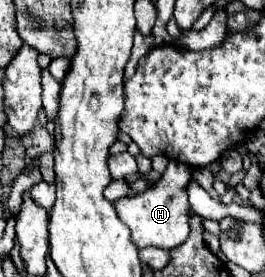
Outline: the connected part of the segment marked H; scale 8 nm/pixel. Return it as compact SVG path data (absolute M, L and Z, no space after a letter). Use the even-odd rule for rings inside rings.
M170 161L162 179L156 181L152 189L136 195L126 195L114 203L118 217L130 227L132 231L130 239L138 249L160 247L170 251L188 239L190 233L190 213L188 213L190 203L186 195L188 181L190 181L190 169L186 165Z

